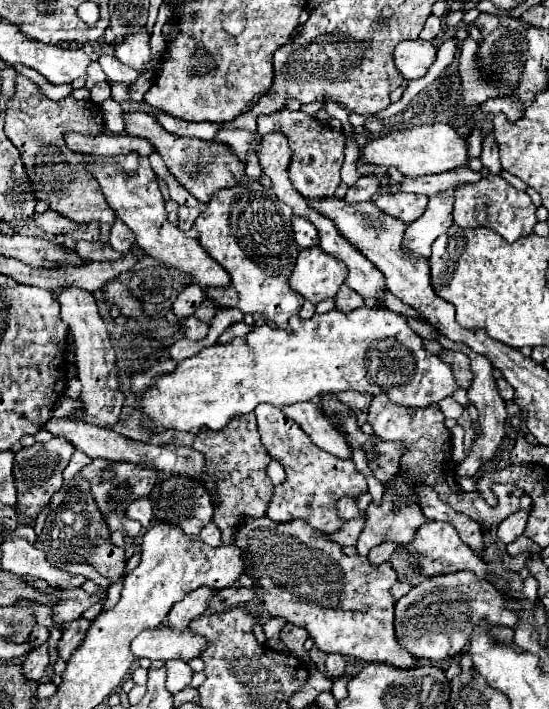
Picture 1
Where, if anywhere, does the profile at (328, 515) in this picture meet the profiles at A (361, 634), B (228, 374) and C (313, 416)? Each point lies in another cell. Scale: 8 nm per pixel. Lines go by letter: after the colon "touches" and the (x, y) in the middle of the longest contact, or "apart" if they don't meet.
A: touches (295, 520)
B: touches (267, 403)
C: touches (310, 437)

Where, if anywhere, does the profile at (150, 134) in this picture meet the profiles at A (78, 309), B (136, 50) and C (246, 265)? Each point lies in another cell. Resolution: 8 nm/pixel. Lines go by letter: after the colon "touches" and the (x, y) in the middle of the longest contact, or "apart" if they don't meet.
A: apart
B: apart
C: touches (221, 190)

